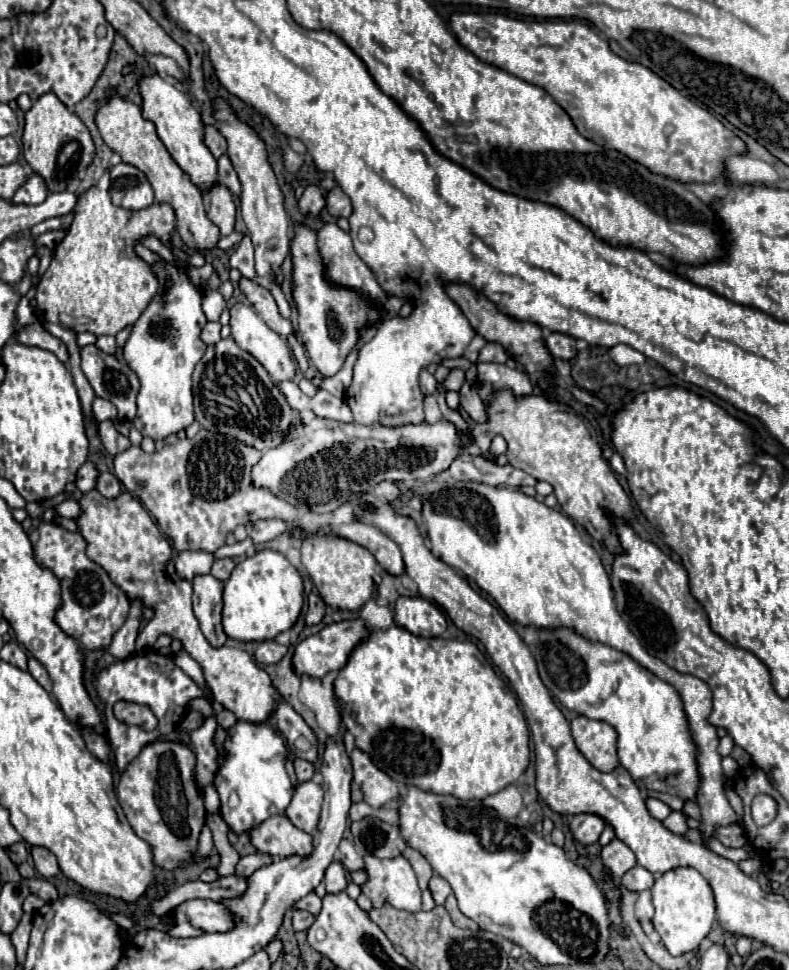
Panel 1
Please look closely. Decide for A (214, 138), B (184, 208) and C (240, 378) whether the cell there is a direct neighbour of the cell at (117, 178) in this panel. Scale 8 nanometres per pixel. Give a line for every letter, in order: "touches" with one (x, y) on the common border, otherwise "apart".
A: apart
B: touches (144, 175)
C: apart

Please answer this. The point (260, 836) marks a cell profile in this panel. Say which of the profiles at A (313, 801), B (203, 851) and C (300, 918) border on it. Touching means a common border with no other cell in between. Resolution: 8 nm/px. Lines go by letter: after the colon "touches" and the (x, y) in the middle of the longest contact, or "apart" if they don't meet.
A: touches (296, 825)
B: apart
C: apart

